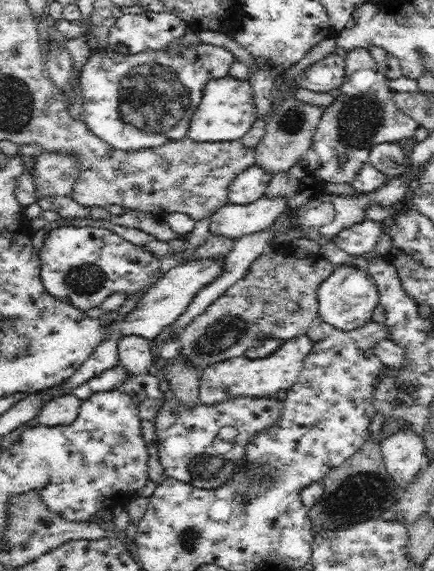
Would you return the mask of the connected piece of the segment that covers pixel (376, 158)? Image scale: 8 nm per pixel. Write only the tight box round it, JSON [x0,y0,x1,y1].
[369,142,410,178]

